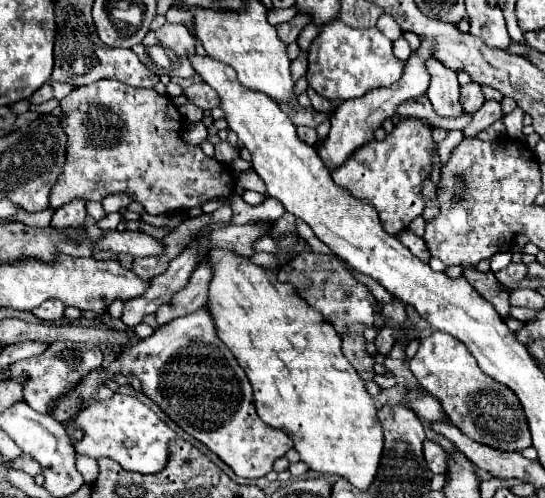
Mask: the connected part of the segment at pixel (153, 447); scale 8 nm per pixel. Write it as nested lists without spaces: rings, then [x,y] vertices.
[[[113,394],[105,402],[91,402],[77,416],[77,426],[85,430],[81,442],[73,446],[77,454],[83,454],[95,460],[111,458],[117,464],[121,464],[125,470],[139,472],[139,474],[155,474],[163,470],[169,458],[167,444],[171,438],[177,436],[143,402],[139,402],[135,396],[125,396],[125,394]]]

